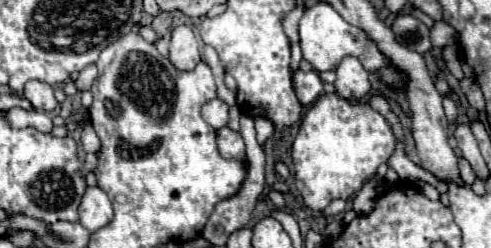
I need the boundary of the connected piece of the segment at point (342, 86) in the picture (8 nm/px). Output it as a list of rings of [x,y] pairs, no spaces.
[[[347,55],[341,65],[337,67],[335,89],[345,99],[363,99],[369,89],[369,71],[361,65],[361,61],[353,55]]]

